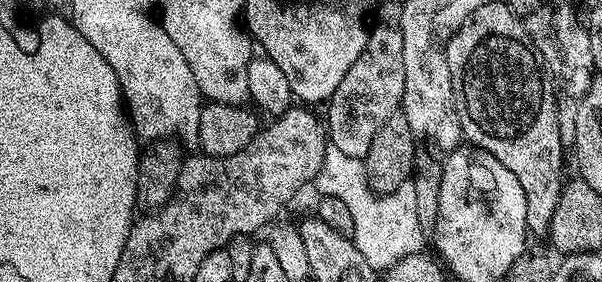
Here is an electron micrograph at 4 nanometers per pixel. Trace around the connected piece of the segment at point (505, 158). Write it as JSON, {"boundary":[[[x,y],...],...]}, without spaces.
{"boundary":[[[548,115],[537,121],[537,129],[533,133],[525,133],[521,141],[501,141],[501,137],[489,137],[489,133],[477,133],[477,146],[486,149],[515,179],[519,179],[519,187],[523,187],[523,195],[527,199],[528,236],[533,239],[548,238],[551,217],[555,215],[555,207],[559,203],[563,176],[561,177],[561,125],[558,115]]]}

